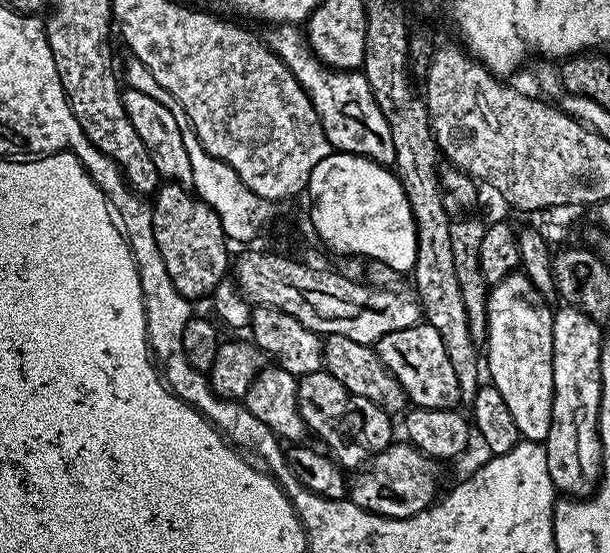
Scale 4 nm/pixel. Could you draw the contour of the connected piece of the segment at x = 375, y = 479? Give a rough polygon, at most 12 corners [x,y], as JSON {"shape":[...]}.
{"shape":[[393,441],[351,475],[348,498],[387,518],[437,501],[440,466]]}

